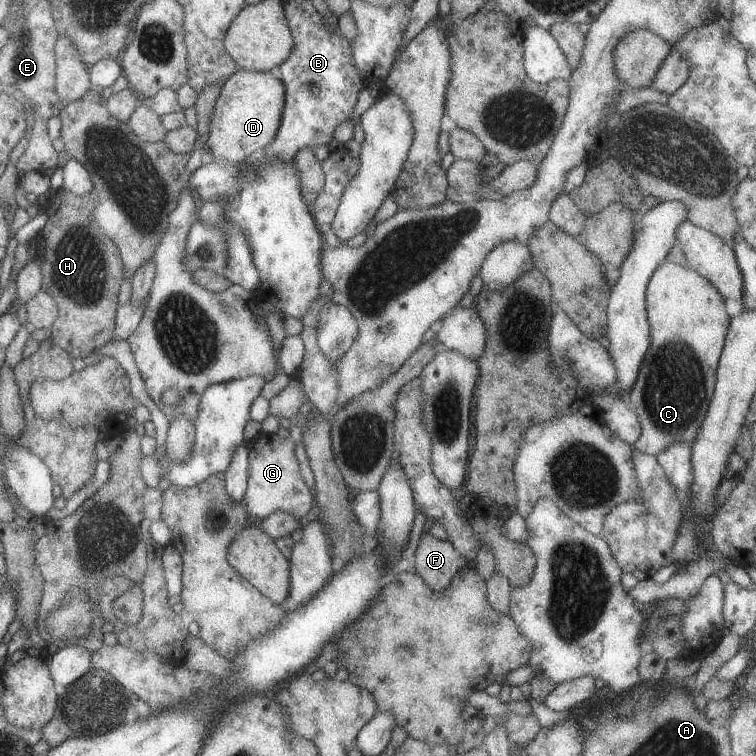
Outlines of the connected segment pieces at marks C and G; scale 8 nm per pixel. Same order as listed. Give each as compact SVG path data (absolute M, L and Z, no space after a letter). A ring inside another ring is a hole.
M663 260L649 277L644 303L650 345L628 392L627 400L640 422L640 435L629 446L631 452L655 456L673 442L687 442L691 445L695 440L714 391L715 370L727 334L729 316L723 302L721 294L713 288L711 282L686 266Z
M257 434L244 445L248 448L247 484L243 503L245 510L255 518L267 518L273 512L289 513L295 520L312 513L314 509L313 493L301 480L299 463L294 455L295 446L291 438L282 439L276 434Z

